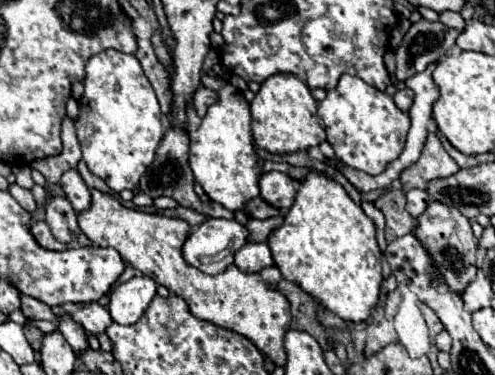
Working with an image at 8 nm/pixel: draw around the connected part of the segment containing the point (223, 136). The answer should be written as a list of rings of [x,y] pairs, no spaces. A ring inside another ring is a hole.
[[[208,74],[202,76],[202,84],[206,88],[222,90],[222,92],[218,102],[208,108],[198,130],[190,134],[190,168],[194,172],[196,182],[202,184],[210,200],[222,204],[228,210],[246,210],[246,204],[252,198],[260,196],[258,190],[260,168],[252,144],[248,102],[244,100],[242,92],[238,92],[236,88],[234,92],[224,92],[228,84],[220,84]]]

